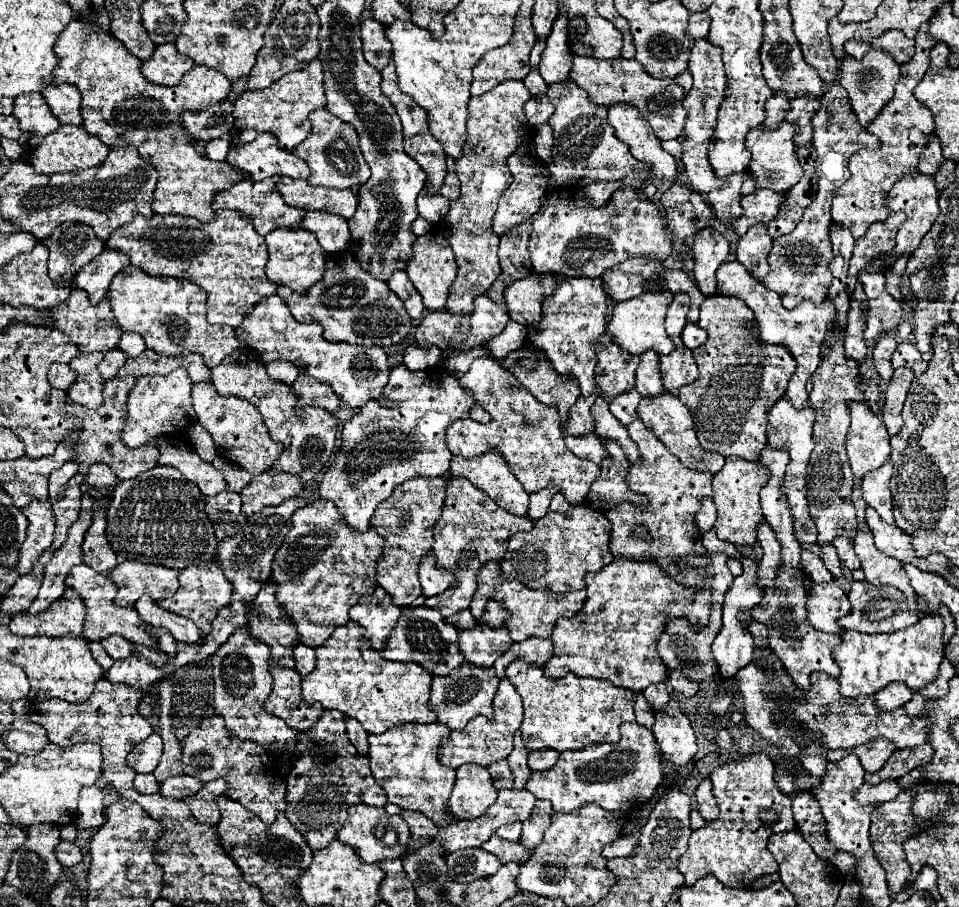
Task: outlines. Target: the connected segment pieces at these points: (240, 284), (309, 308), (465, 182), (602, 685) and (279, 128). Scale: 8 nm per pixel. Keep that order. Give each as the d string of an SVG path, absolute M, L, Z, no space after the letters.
M216 210L216 218L210 224L202 224L194 218L186 216L152 216L144 218L140 214L134 216L132 222L116 228L112 236L106 240L106 246L124 250L132 264L148 272L150 276L174 276L184 278L208 292L208 312L206 318L212 324L228 324L232 328L240 326L242 316L250 312L250 308L260 302L264 296L276 294L276 284L268 282L264 274L264 264L268 260L268 248L264 238L256 232L252 218L236 214L236 210Z
M344 250L342 254L326 254L326 272L308 294L296 294L288 290L288 286L278 286L278 296L286 302L292 316L302 322L320 322L324 326L324 338L332 342L350 342L362 346L390 346L406 340L414 322L410 314L406 314L404 302L386 286L368 274L360 262L356 262L356 254L352 250Z
M504 80L494 90L470 98L468 102L468 140L462 148L462 156L456 160L462 196L452 202L450 212L444 218L444 236L450 242L458 262L458 276L450 288L450 298L446 304L448 312L452 314L472 312L474 298L484 294L500 274L496 254L500 236L492 230L492 216L496 212L498 198L512 182L512 176L506 168L506 158L516 152L520 142L532 130L522 108L528 98L530 92L522 80Z
M522 658L506 668L506 678L514 684L524 702L522 740L528 750L582 750L590 744L618 742L618 726L634 720L636 694L616 688L596 678L580 678L566 674L564 678L544 676L544 666L528 664Z
M314 58L306 68L286 74L266 90L240 94L240 98L234 104L234 130L230 132L232 136L230 144L234 146L240 142L246 144L252 142L260 132L272 132L276 134L282 148L292 150L310 134L308 114L324 106L326 106L326 96L324 96L322 64L318 58Z

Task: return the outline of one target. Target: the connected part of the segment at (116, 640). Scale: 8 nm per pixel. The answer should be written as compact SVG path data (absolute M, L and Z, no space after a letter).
M108 636L102 640L102 646L104 650L116 660L116 658L128 658L132 654L132 650L136 648L134 642L128 642L126 638L120 638L120 636Z

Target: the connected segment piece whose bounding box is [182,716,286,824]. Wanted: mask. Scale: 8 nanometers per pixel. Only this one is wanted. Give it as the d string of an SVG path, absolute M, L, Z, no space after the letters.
M222 716L204 718L200 726L196 726L182 742L182 764L184 774L200 778L202 782L210 782L216 778L224 778L228 782L226 796L238 800L244 808L258 814L262 822L272 824L278 812L286 810L286 786L284 780L272 770L268 752L252 742L252 740L238 740L234 738L226 726Z

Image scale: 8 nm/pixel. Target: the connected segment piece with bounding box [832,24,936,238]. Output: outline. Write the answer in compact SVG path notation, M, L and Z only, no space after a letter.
M928 24L920 26L914 42L916 42L916 54L906 64L900 66L902 76L900 76L900 82L896 84L892 100L884 106L884 110L880 110L880 114L866 128L870 134L878 136L878 140L882 142L880 150L860 150L860 152L852 154L852 158L850 158L852 176L836 192L834 202L832 202L832 220L838 226L844 226L846 230L850 230L854 238L862 238L870 224L886 218L886 214L888 214L884 208L886 194L904 174L916 170L918 156L920 156L924 144L928 142L928 136L934 132L934 120L932 120L930 110L914 98L914 88L926 74L928 64L930 64L928 54L932 50L932 46L936 44L936 40L928 34Z

